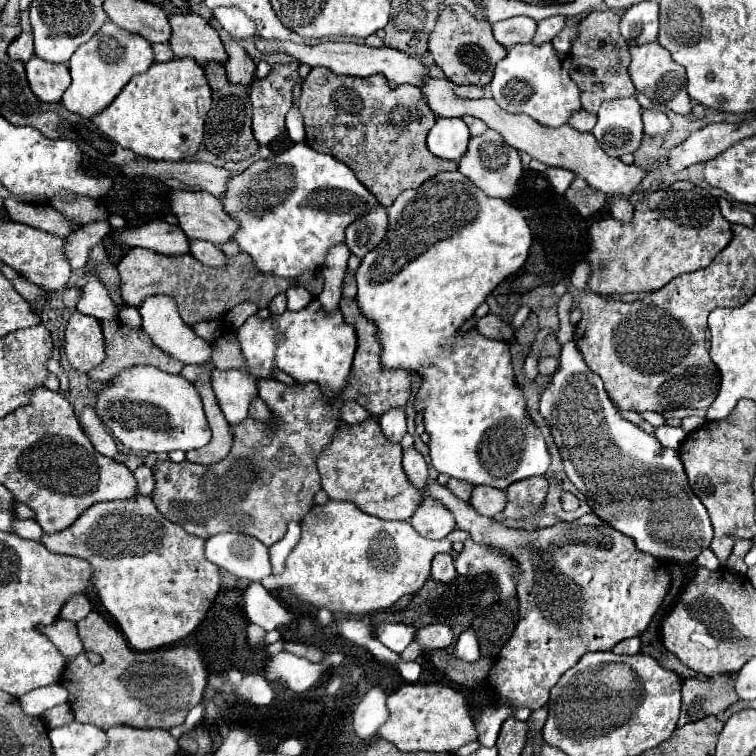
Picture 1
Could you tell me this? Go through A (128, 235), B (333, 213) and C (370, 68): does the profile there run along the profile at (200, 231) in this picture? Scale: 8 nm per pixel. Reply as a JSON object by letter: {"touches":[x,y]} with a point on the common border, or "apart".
{"A":{"touches":[183,231]},"B":{"touches":[229,217]},"C":"apart"}

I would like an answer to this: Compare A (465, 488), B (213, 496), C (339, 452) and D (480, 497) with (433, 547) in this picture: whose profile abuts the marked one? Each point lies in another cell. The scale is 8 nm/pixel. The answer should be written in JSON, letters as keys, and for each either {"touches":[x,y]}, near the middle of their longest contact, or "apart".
{"A":"apart","B":{"touches":[306,512]},"C":{"touches":[368,513]},"D":"apart"}

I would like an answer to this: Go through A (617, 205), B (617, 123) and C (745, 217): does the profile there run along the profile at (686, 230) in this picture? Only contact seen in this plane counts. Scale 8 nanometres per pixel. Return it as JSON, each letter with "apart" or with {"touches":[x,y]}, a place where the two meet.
{"A":{"touches":[619,219]},"B":"apart","C":{"touches":[722,214]}}

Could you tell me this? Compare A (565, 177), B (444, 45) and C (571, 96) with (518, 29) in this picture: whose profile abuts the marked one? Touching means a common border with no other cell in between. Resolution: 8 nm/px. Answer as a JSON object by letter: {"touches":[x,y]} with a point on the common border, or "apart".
{"A":"apart","B":{"touches":[496,39]},"C":{"touches":[519,43]}}

